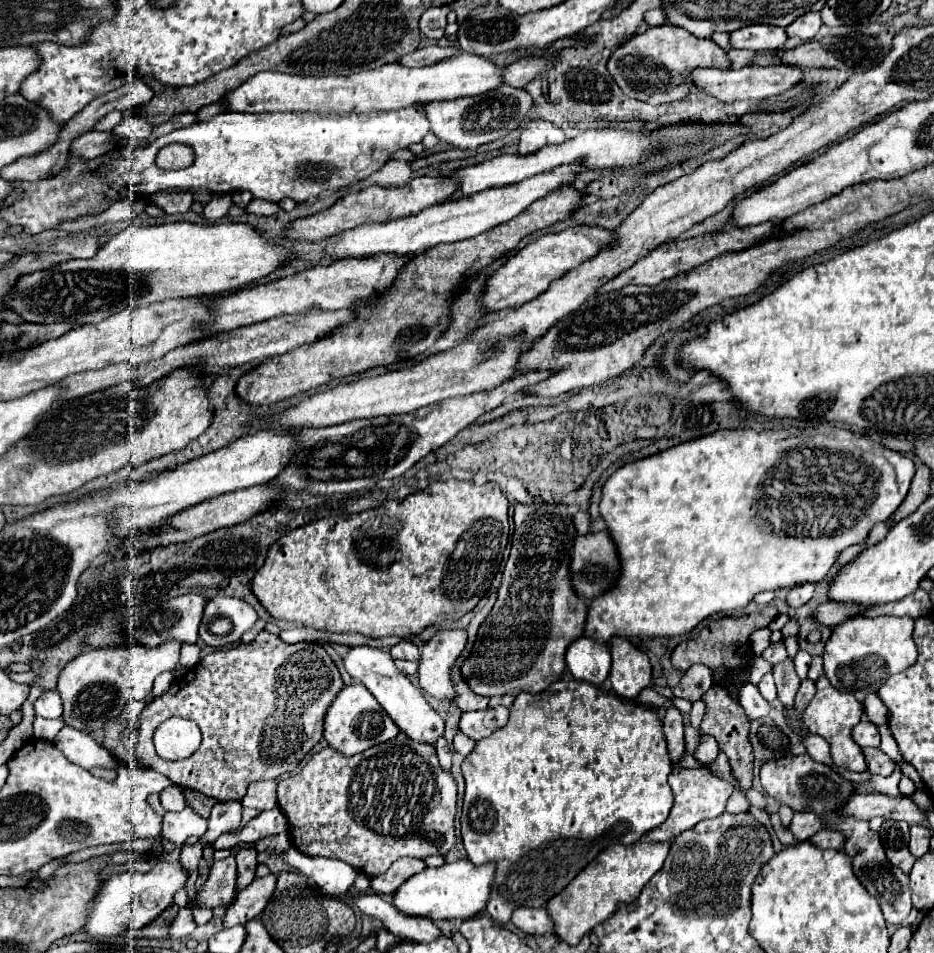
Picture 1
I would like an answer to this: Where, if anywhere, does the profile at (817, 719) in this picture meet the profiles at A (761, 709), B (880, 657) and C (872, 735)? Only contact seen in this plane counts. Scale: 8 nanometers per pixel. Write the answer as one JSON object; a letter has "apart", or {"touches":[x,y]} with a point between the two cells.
{"A":"apart","B":{"touches":[841,691]},"C":{"touches":[853,737]}}

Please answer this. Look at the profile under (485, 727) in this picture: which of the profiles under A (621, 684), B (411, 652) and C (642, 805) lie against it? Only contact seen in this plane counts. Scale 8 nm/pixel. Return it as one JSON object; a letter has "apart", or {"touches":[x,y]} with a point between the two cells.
{"A":"apart","B":"apart","C":{"touches":[497,729]}}

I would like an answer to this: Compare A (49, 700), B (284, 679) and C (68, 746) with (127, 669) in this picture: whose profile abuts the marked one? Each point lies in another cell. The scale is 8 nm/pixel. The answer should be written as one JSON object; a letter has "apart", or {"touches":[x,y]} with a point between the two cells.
{"A":{"touches":[62,702]},"B":{"touches":[111,719]},"C":{"touches":[78,729]}}

